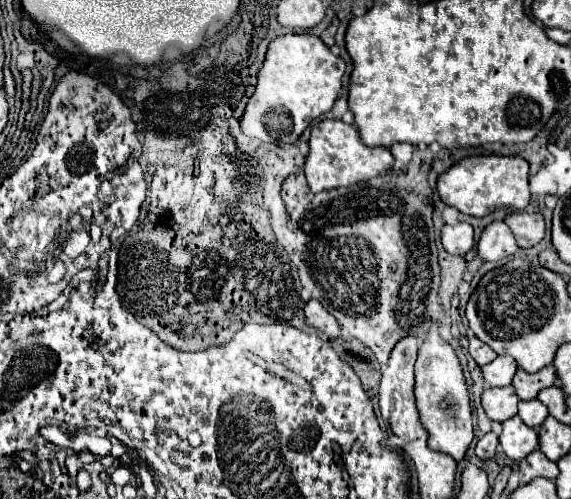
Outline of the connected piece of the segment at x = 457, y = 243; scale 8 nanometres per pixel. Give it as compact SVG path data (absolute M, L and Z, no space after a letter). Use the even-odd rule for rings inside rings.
M468 223L444 225L442 245L450 255L466 255L474 247L474 229Z

